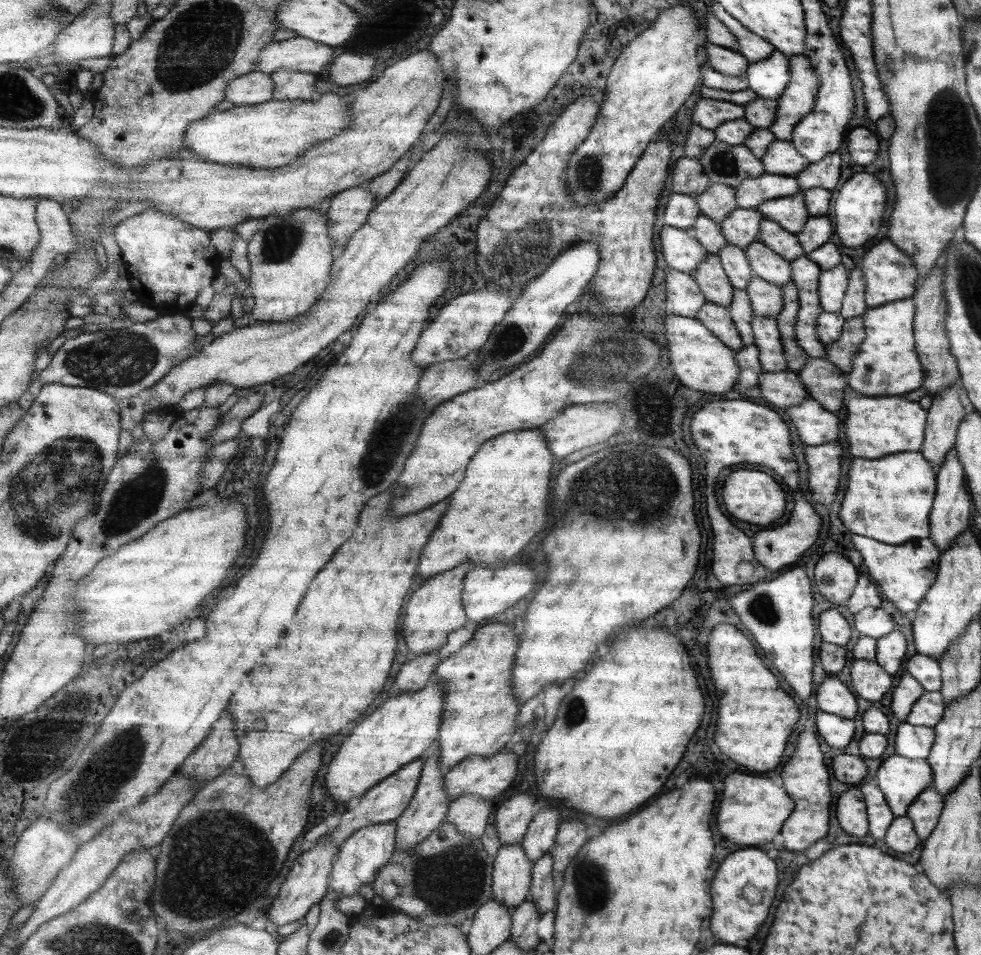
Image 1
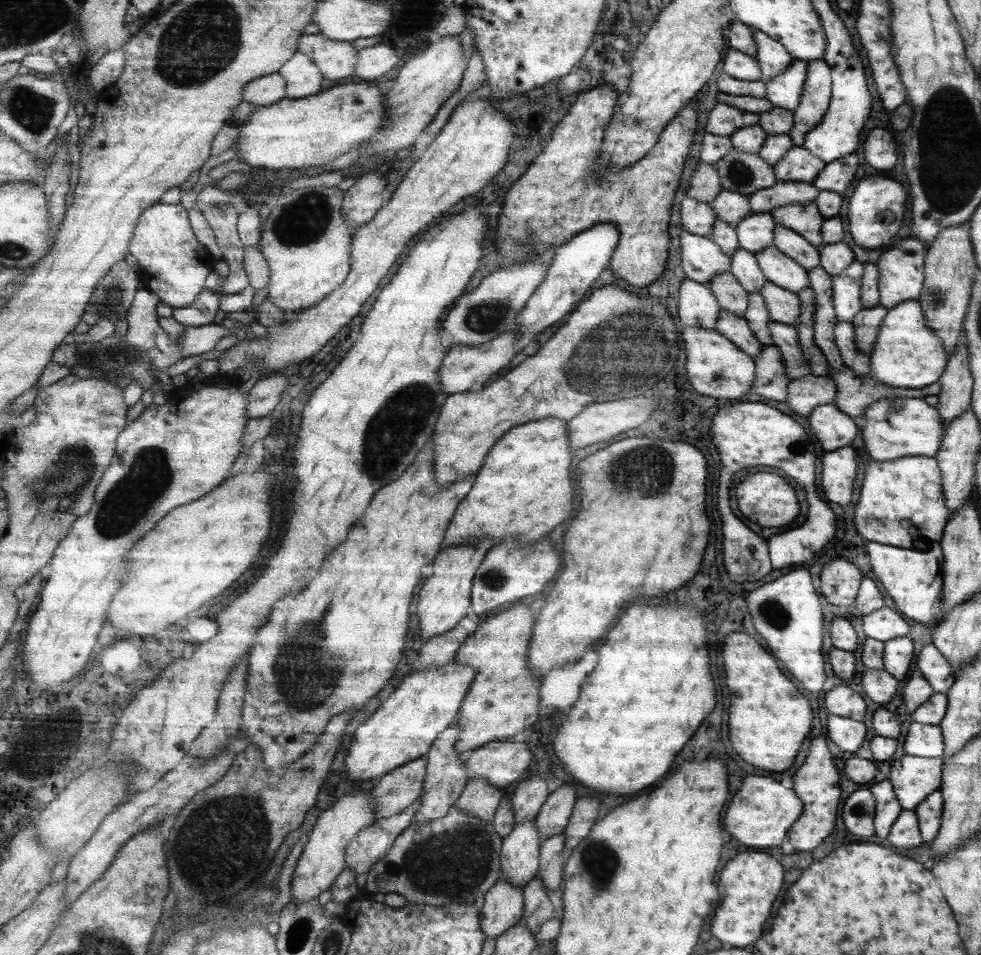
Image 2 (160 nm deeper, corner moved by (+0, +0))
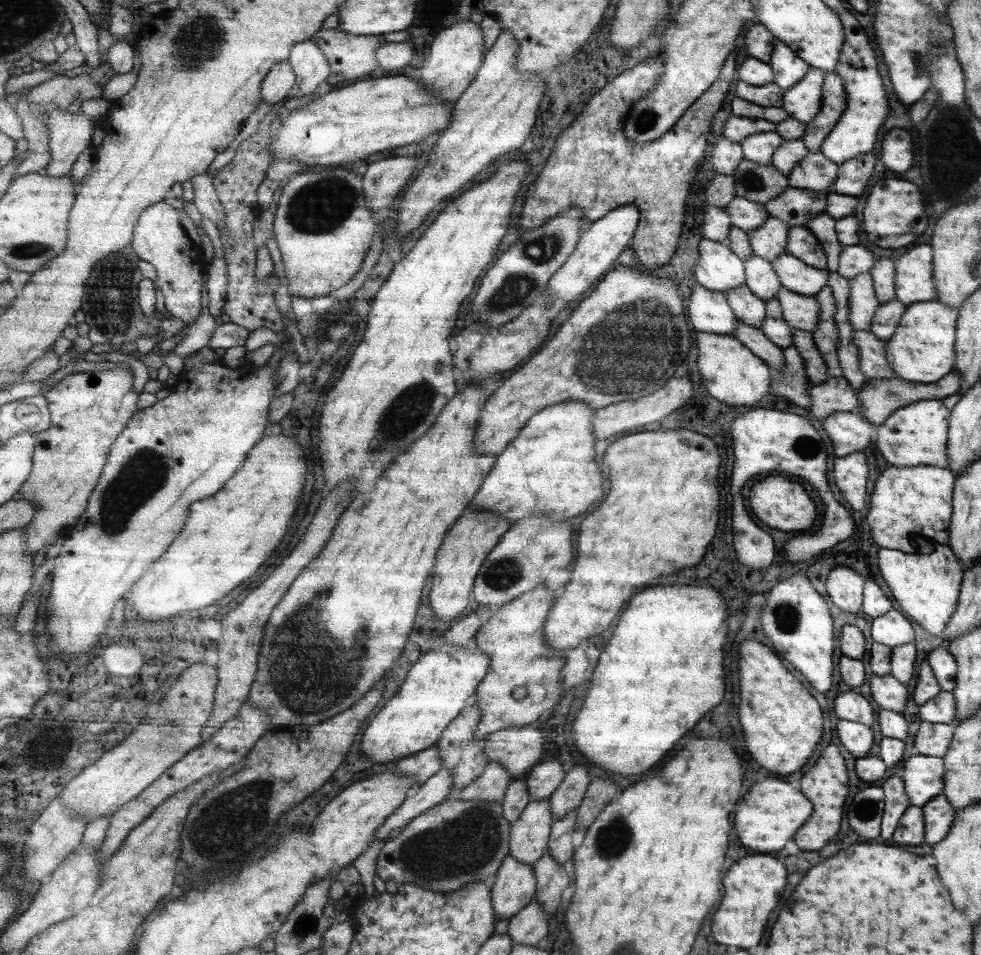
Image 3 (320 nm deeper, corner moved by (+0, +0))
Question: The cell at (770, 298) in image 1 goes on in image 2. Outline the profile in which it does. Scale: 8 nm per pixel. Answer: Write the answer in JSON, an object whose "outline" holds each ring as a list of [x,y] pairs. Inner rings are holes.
{"outline":[[[768,280],[759,293],[765,301],[771,321],[792,327],[799,324],[800,300],[796,293],[783,290]]]}

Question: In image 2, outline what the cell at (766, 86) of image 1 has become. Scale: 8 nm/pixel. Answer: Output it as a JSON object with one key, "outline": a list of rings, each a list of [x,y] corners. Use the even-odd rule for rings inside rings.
{"outline":[[[794,59],[788,69],[765,83],[766,99],[777,108],[793,111],[800,101],[806,77],[806,62]]]}

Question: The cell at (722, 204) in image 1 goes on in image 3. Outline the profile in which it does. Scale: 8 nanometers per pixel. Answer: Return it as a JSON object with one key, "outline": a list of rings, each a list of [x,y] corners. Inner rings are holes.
{"outline":[[[736,196],[724,210],[729,215],[732,226],[739,227],[746,233],[759,228],[769,217],[768,211],[760,203]]]}

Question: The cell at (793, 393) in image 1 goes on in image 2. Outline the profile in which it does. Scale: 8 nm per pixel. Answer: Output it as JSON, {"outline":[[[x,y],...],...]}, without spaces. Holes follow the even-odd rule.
{"outline":[[[813,374],[788,382],[785,404],[799,416],[809,416],[820,404],[831,404],[836,397],[836,386],[831,377]]]}

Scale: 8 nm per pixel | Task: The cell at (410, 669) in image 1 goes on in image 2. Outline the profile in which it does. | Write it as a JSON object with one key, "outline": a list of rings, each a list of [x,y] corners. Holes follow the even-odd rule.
{"outline":[[[457,625],[455,629],[447,633],[431,637],[419,648],[418,663],[414,663],[412,670],[416,671],[429,665],[439,666],[446,662],[453,661],[458,645],[461,644],[468,635],[468,631],[465,630],[463,626]]]}

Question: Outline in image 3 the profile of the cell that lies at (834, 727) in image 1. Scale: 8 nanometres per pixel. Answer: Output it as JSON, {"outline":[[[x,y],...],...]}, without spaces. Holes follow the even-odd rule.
{"outline":[[[838,720],[837,736],[839,736],[839,742],[851,752],[855,759],[870,756],[868,752],[873,746],[873,734],[868,726],[858,722]]]}

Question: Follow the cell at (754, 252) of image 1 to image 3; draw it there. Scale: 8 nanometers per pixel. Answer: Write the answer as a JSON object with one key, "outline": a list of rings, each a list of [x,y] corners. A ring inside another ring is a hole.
{"outline":[[[780,254],[772,263],[783,288],[801,296],[813,297],[827,284],[828,271],[810,267],[794,255]]]}

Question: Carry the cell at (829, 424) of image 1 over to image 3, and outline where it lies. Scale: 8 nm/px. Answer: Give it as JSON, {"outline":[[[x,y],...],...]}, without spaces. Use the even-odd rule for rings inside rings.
{"outline":[[[834,412],[821,421],[822,427],[830,438],[835,457],[865,450],[874,442],[875,427],[856,412]]]}

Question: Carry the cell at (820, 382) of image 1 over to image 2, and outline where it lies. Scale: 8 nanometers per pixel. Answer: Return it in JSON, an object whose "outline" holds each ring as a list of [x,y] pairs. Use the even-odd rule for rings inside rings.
{"outline":[[[849,367],[841,370],[830,368],[823,377],[831,377],[836,386],[836,397],[833,402],[841,412],[856,421],[861,421],[865,409],[880,398],[911,396],[923,399],[928,395],[937,395],[941,392],[938,380],[928,387],[916,389],[902,389],[890,387],[880,383],[869,375],[857,375]]]}

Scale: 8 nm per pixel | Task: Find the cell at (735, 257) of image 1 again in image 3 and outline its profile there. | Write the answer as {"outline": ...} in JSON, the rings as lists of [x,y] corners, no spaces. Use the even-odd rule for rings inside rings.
{"outline":[[[751,255],[744,261],[744,273],[747,280],[744,285],[749,287],[757,298],[762,300],[775,299],[783,288],[780,278],[773,271],[772,264],[767,259]]]}

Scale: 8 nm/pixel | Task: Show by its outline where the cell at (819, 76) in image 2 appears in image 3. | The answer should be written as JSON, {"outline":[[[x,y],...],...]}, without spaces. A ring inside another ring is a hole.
{"outline":[[[834,72],[823,73],[822,105],[813,121],[805,125],[804,136],[801,138],[808,152],[819,153],[829,132],[841,119],[847,105],[847,91],[844,79]]]}

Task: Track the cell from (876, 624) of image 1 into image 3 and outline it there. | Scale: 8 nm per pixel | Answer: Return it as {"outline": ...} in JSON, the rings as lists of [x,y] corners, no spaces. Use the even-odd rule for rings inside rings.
{"outline":[[[895,609],[873,618],[870,634],[875,642],[890,649],[901,644],[913,643],[911,623],[902,612]]]}

